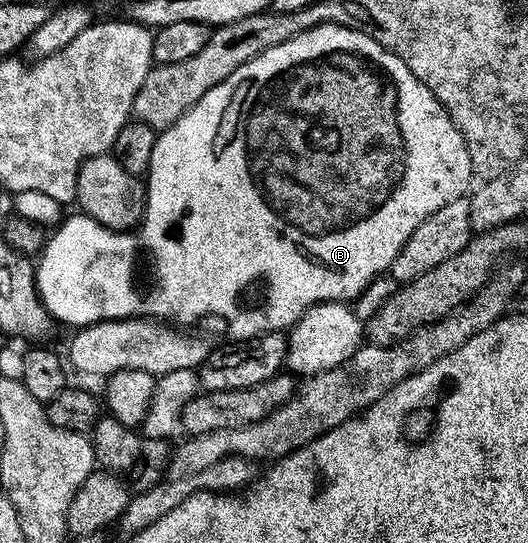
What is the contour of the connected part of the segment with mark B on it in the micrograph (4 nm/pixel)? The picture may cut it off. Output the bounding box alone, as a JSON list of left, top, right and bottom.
[35,25,474,342]

